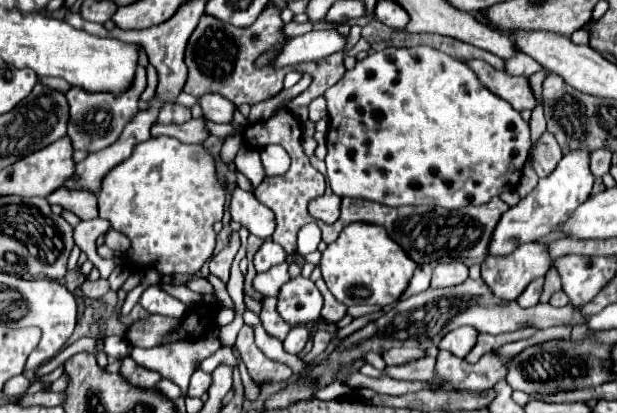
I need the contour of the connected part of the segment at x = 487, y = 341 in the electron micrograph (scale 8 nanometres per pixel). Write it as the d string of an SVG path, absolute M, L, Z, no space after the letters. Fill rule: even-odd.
M527 326L527 328L519 328L515 332L505 332L505 334L497 334L497 336L493 336L493 334L479 334L479 340L477 340L475 348L465 356L465 360L473 364L483 354L487 354L487 352L491 352L491 350L495 350L495 348L507 344L507 342L517 342L517 340L523 340L523 338L531 338L535 332L537 330L533 326Z

